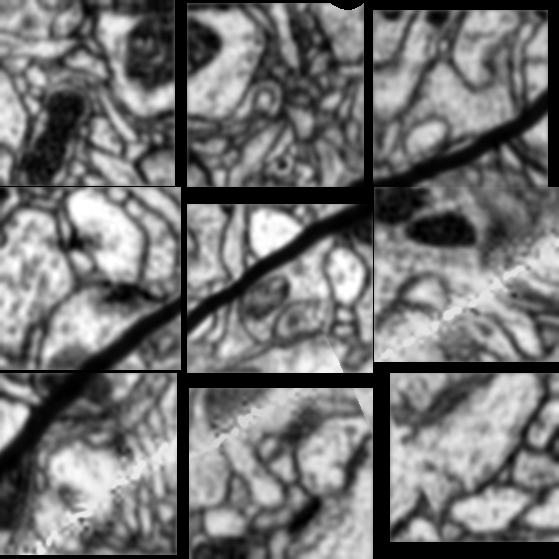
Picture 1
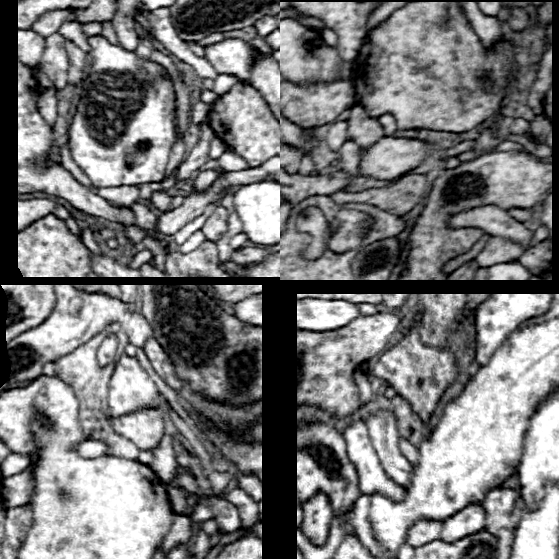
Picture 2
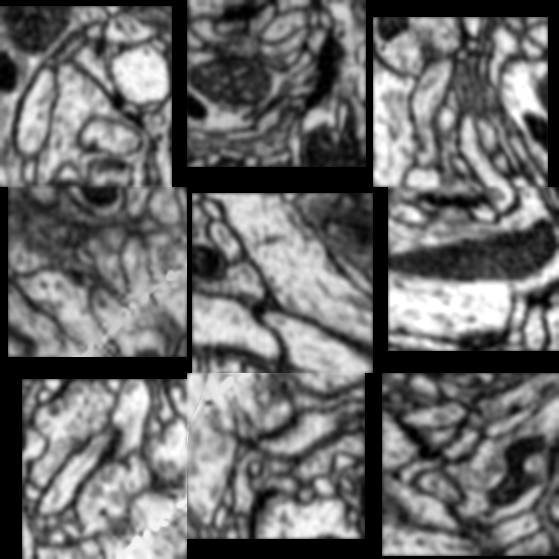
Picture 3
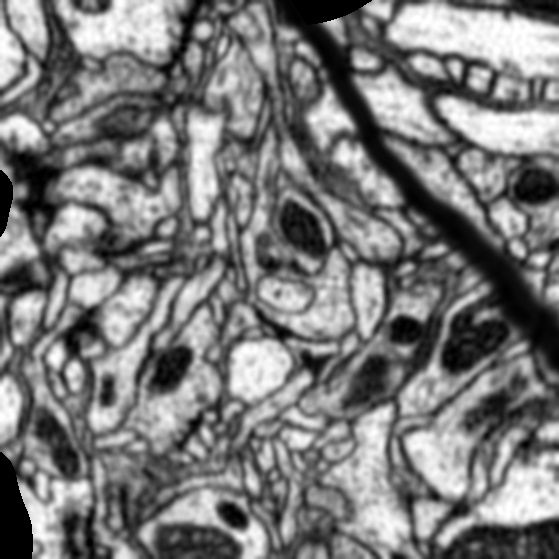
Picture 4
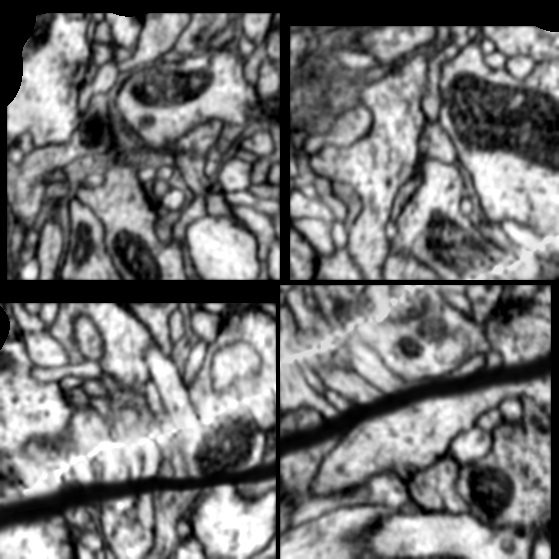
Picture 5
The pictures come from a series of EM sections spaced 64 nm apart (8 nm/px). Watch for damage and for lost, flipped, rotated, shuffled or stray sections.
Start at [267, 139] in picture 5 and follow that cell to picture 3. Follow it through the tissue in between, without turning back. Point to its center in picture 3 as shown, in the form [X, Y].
[486, 129]

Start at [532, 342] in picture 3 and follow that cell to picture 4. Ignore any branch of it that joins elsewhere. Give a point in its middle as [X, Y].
[479, 474]

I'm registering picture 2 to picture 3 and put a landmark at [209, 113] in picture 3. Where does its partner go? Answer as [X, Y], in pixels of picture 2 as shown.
[145, 134]

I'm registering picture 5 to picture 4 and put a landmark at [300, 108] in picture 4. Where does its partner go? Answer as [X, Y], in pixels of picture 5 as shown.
[196, 528]

